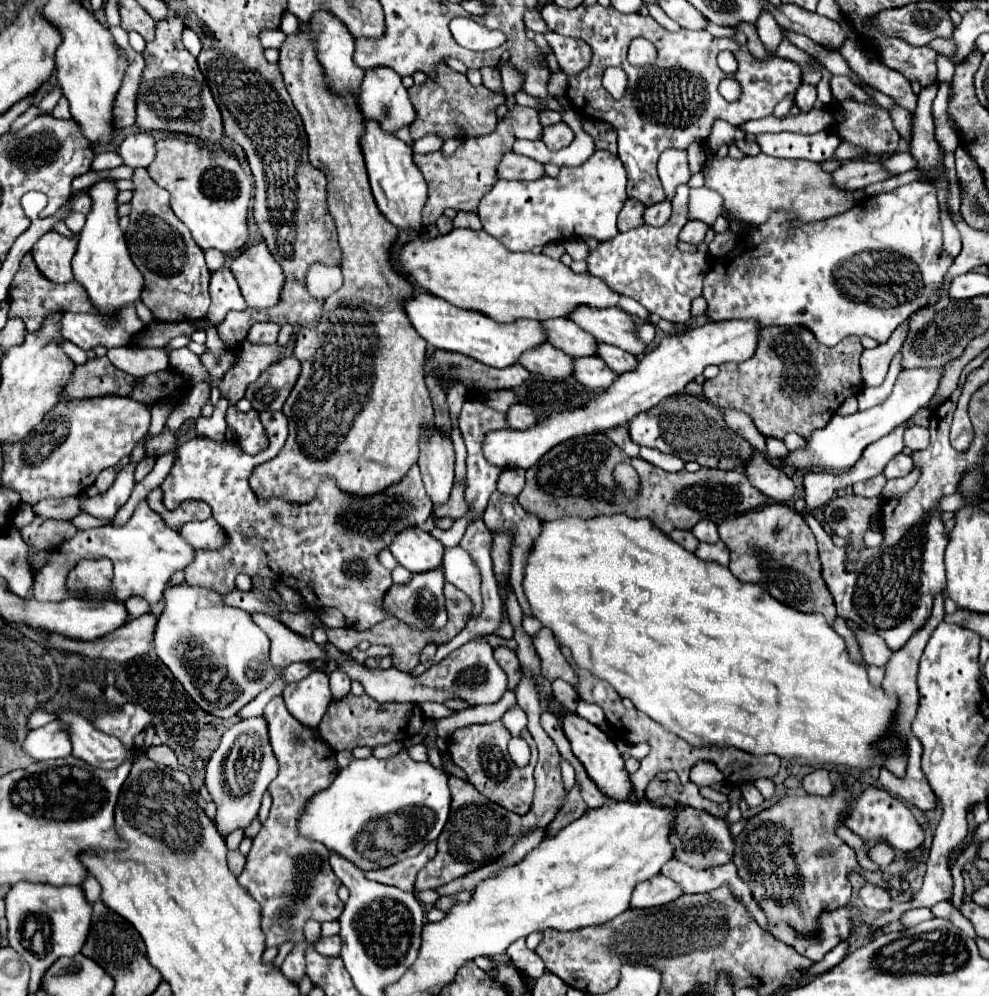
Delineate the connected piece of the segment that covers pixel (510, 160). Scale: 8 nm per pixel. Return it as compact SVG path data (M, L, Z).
M507 152L501 158L499 178L505 178L505 180L537 180L537 178L543 178L543 176L545 176L543 164L539 164L539 162L535 162L527 156Z

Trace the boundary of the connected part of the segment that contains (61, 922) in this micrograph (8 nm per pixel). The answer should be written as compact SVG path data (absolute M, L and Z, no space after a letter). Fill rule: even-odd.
M15 884L5 898L5 917L9 920L9 944L31 966L31 980L41 978L43 972L61 956L75 956L81 952L91 924L91 904L85 900L81 886L47 886L47 884ZM27 916L47 916L51 922L51 942L45 954L35 954L23 946L23 920Z

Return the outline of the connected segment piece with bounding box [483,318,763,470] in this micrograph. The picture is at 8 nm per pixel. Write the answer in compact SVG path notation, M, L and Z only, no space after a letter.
M751 318L721 320L721 322L707 322L703 326L687 330L687 332L665 336L653 352L647 352L639 360L637 370L621 374L615 380L615 384L611 384L605 392L597 394L595 398L591 398L585 406L575 408L575 410L555 412L555 414L551 414L551 418L537 422L535 428L525 430L525 432L495 430L495 432L487 434L487 438L483 442L483 454L491 464L495 464L503 470L507 470L507 468L525 468L527 470L533 464L537 464L537 460L545 452L549 452L553 446L561 444L563 440L591 434L591 432L605 430L605 428L623 426L639 412L645 412L645 410L657 406L663 398L683 392L683 388L695 376L703 374L703 370L711 364L721 366L725 362L749 360L755 354L761 328L763 328L763 324L757 320L751 320Z

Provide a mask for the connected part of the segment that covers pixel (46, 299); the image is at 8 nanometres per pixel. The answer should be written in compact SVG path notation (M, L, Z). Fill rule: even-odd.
M25 254L21 260L21 266L11 282L11 290L9 290L9 318L21 318L27 326L29 332L37 330L39 324L43 322L47 312L55 312L55 310L69 310L69 312L87 312L87 314L97 314L97 306L89 300L87 292L83 290L83 286L79 286L79 282L67 282L67 284L53 284L47 278L43 278L43 274L39 274L31 254Z

